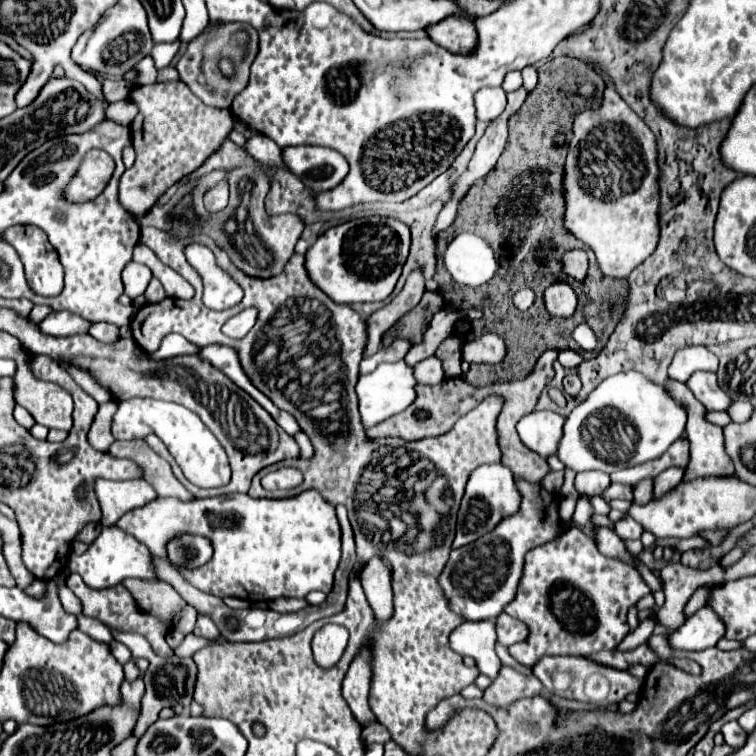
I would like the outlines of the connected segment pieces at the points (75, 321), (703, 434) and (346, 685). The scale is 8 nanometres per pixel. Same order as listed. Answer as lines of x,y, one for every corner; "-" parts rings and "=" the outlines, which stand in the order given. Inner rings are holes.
52,311
42,322
40,328
46,334
52,336
72,336
72,334
84,334
88,332
90,322
68,311
=
668,380
666,388
670,388
670,392
674,392
674,396
678,396
678,400
682,400
682,404
686,404
686,408
690,408
690,416
688,416
688,424
686,424
686,432
688,432
688,440
690,440
690,462
684,470
684,480
688,482
688,480
706,478
706,476
734,476
736,472
734,472
734,464
732,464
730,456
726,454
726,448
724,448
722,428
704,420
706,410
702,410
702,406
694,400
694,396
690,396
690,390
686,388
686,384
674,384
672,380
=
364,648
356,660
350,664
350,670
342,683
342,696
352,710
352,716
362,724
368,726
376,718
368,708
370,690
370,652

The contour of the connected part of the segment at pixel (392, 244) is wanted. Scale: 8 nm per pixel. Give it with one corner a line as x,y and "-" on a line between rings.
364,216
328,228
306,252
306,270
314,284
338,304
386,300
410,252
410,228
386,216

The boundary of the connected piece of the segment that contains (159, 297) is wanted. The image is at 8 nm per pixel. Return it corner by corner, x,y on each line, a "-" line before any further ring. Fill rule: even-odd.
152,278
150,280
150,284
146,288
146,298
148,298
148,302
162,302
164,298
168,298
168,294
166,294
166,290
160,284
158,278

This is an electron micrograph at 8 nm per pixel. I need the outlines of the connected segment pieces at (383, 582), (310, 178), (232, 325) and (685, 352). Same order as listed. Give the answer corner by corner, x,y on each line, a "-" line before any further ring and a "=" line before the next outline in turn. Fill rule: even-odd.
372,558
360,572
360,582
364,586
366,598
374,610
376,620
386,622
392,616
392,588
390,570
380,558
=
322,146
284,148
284,162
292,174
318,192
336,188
350,170
346,158
=
255,307
247,308
242,314
236,314
228,320
228,324
224,324
224,334
228,338
244,338
250,328
256,324
258,310
=
688,346
676,352
668,374
676,382
686,382
694,372
716,372
718,358
706,346

